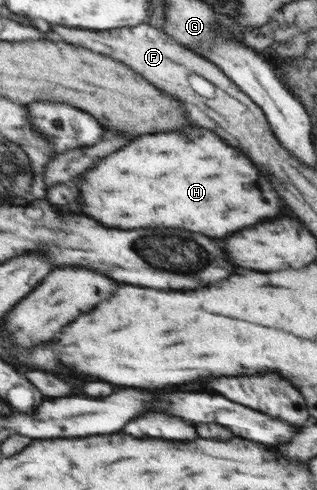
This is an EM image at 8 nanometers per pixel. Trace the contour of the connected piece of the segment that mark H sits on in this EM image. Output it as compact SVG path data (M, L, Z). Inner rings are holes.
M196 126L138 136L82 174L80 190L84 214L120 230L158 226L224 238L282 210L266 176L240 150L232 152L214 132Z

